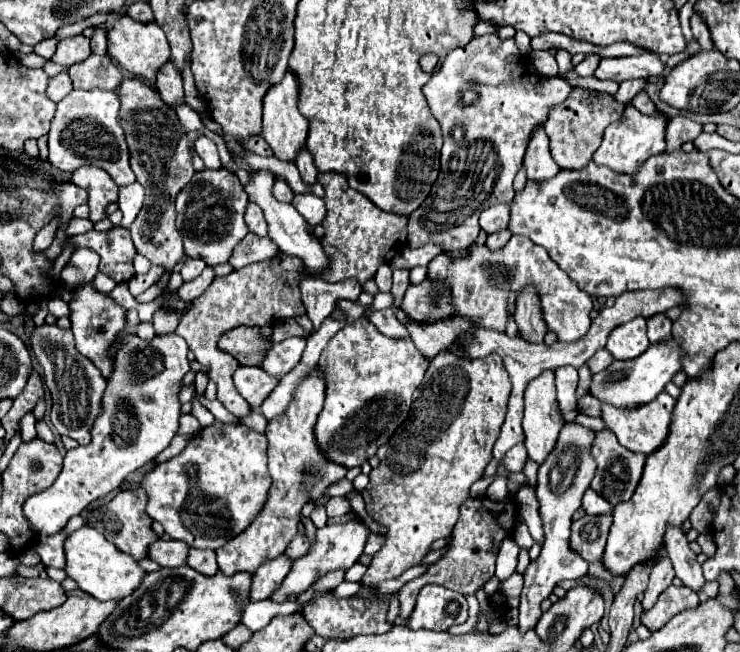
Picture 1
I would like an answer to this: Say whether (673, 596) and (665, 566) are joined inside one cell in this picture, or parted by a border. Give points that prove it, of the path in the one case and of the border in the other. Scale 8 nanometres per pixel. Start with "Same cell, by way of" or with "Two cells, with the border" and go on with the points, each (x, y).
Two cells, with the border (644, 612), (654, 607), (658, 597), (670, 585), (673, 585)

